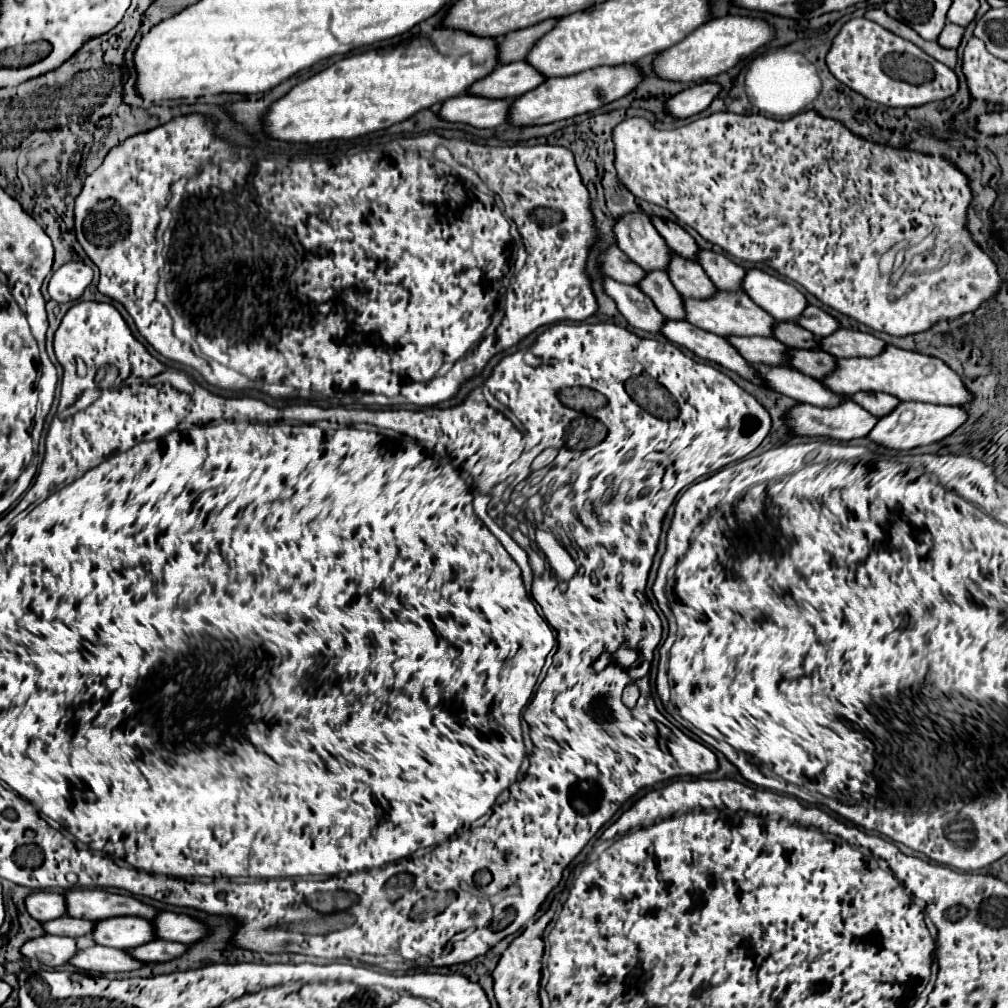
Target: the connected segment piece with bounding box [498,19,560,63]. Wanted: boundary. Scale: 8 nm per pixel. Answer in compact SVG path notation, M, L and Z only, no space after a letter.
M546 19L546 21L540 21L540 23L536 23L536 25L518 29L518 31L514 31L514 33L508 33L508 35L504 35L504 39L498 37L502 63L512 63L512 61L526 59L528 53L530 53L530 49L532 49L532 45L536 45L534 41L538 41L538 39L544 37L550 29L554 29L554 25L556 25L558 21L560 21L560 19Z

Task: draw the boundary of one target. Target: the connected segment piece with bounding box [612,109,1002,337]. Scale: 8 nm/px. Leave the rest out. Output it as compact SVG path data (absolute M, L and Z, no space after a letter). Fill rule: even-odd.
M814 109L798 113L798 115L794 115L792 119L786 119L786 121L776 121L776 119L762 117L762 115L752 115L750 117L750 115L718 111L718 113L712 113L712 115L704 117L704 119L696 119L692 123L684 125L684 127L670 129L670 131L656 129L644 117L630 117L630 119L624 119L622 123L618 123L614 127L612 141L614 141L614 167L618 171L618 181L632 195L636 195L638 199L644 199L648 203L662 205L664 209L672 211L678 217L678 221L682 221L688 227L696 229L706 241L720 245L724 251L728 251L736 259L746 259L746 261L754 261L754 263L768 263L780 275L800 283L808 293L818 297L824 305L828 305L828 307L832 307L832 309L836 309L836 311L840 311L840 313L844 313L844 315L848 315L848 317L852 317L852 319L856 319L856 321L860 321L864 325L868 325L874 331L884 331L884 333L894 335L894 337L906 337L906 335L928 331L932 325L936 325L942 319L960 319L962 315L976 311L984 301L992 299L994 293L998 293L1000 287L1002 287L1002 275L998 273L996 261L972 239L970 231L966 229L966 225L968 225L968 205L972 201L972 189L970 189L968 175L964 175L946 157L936 157L936 155L930 155L930 153L914 151L914 149L896 149L896 147L890 147L890 145L866 141L860 135L852 133L838 119L822 117ZM930 229L938 229L938 237L934 241L934 249L928 251L928 253L912 257L912 263L906 267L904 277L892 289L890 283L888 283L888 277L882 277L878 273L880 257L892 245L896 245L900 241L907 242L908 246L919 244L922 239L930 235Z

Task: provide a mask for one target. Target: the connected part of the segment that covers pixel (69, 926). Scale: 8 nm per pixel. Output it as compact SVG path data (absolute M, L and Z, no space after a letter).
M60 917L58 921L48 921L42 923L46 933L50 935L66 935L66 937L82 937L82 935L90 935L96 927L96 921L82 921L76 917Z

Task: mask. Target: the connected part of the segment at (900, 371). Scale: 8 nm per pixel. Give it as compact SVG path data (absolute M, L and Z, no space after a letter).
M888 345L878 357L840 359L838 369L830 373L824 383L830 385L836 393L844 393L850 397L858 391L884 391L896 395L900 401L922 401L934 405L966 407L974 401L974 393L962 383L962 377L956 371L944 365L944 361L916 351L898 349L894 345Z

